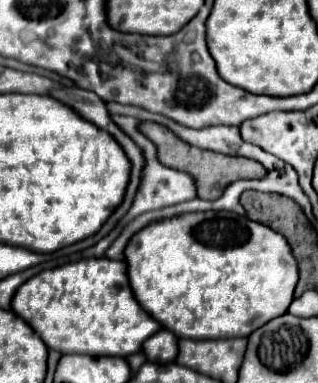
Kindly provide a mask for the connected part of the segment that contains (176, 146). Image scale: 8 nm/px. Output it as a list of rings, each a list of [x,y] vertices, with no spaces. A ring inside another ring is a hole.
[[[144,121],[140,123],[140,131],[152,139],[158,147],[158,157],[164,165],[178,169],[178,171],[186,171],[196,179],[196,187],[198,187],[198,197],[206,199],[206,201],[214,201],[218,199],[224,189],[240,179],[264,179],[268,175],[268,171],[264,169],[264,165],[260,165],[254,159],[246,159],[246,157],[230,157],[230,155],[222,155],[222,153],[214,153],[214,151],[204,151],[204,149],[196,149],[194,145],[188,145],[184,141],[180,141],[168,127],[160,125],[160,123],[152,123],[152,121]]]

